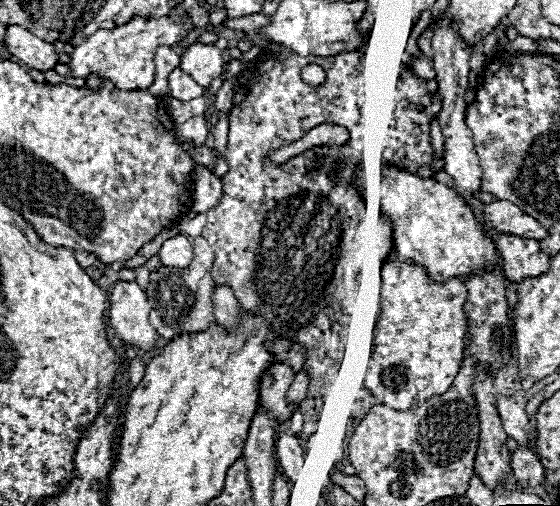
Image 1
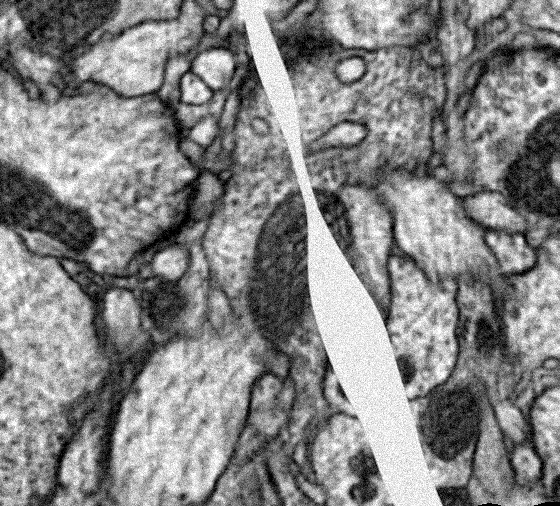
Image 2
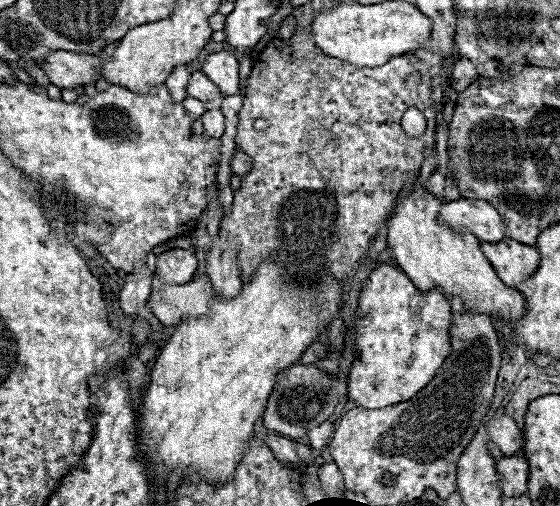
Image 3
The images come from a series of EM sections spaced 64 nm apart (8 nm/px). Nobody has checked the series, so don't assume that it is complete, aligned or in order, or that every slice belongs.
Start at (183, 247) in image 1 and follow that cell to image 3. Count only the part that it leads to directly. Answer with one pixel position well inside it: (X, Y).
(176, 268)

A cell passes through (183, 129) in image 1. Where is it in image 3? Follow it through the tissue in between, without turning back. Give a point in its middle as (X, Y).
(214, 120)

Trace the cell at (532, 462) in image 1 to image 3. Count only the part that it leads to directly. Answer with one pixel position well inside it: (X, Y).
(513, 473)

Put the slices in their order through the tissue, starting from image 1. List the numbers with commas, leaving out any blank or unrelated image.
1, 2, 3

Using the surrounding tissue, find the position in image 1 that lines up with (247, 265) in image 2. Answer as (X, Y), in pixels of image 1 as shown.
(252, 258)

